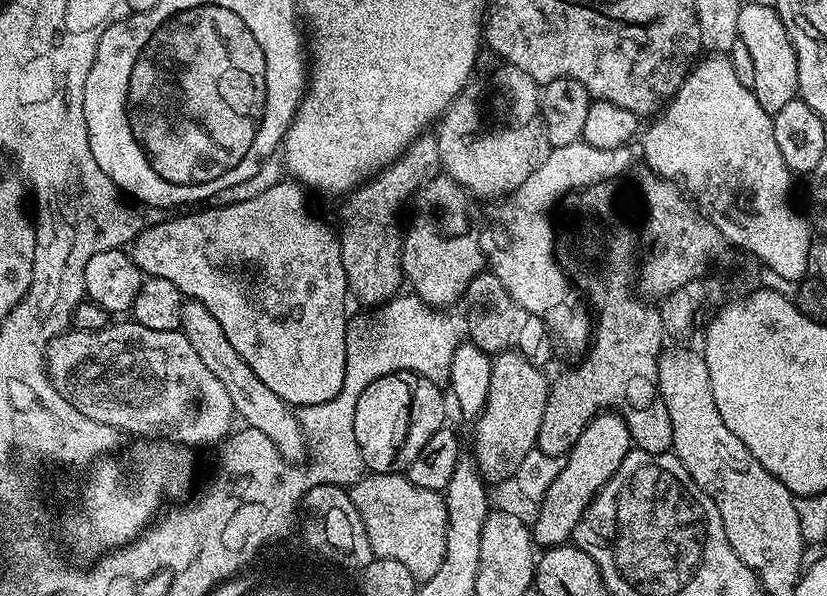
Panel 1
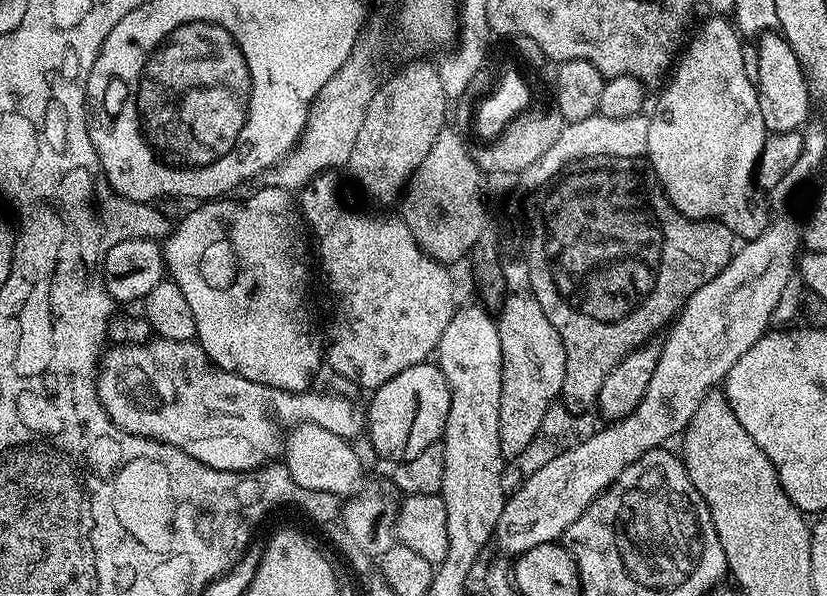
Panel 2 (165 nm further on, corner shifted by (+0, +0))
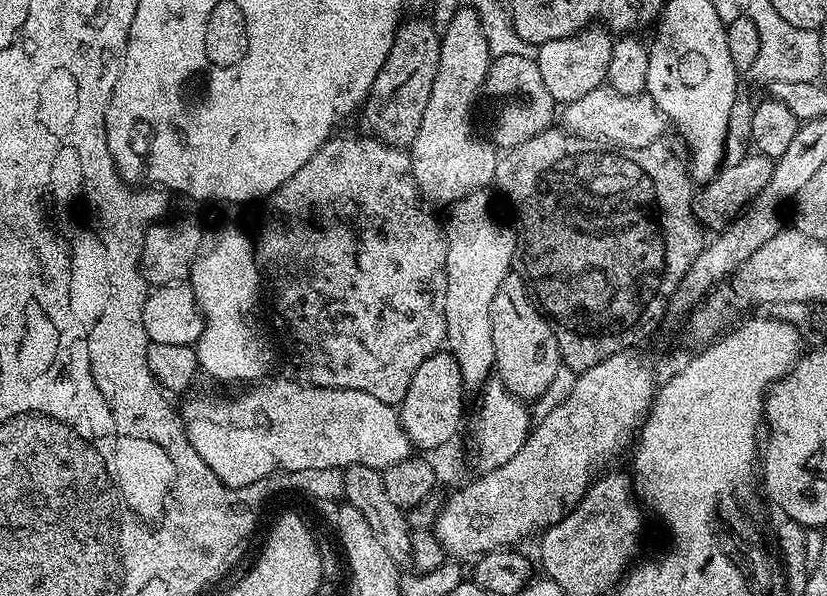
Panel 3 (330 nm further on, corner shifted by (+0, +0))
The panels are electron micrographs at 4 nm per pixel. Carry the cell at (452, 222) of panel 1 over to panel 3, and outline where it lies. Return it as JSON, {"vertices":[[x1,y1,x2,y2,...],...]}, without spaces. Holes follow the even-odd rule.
{"vertices":[[472,8,460,9,447,24,443,25,438,74,434,74,434,86,430,90,430,99,426,102,426,110,422,110,422,126,418,126,418,134,410,145,412,177,416,179,416,188,421,197,429,205,451,206,462,198,466,198,466,194,487,189,489,187,487,184,491,185,495,181,497,149,487,139,479,140,475,130,472,129,472,107,476,104,476,95,481,95,489,63,486,34,482,34,482,26,476,17,475,10]]}

